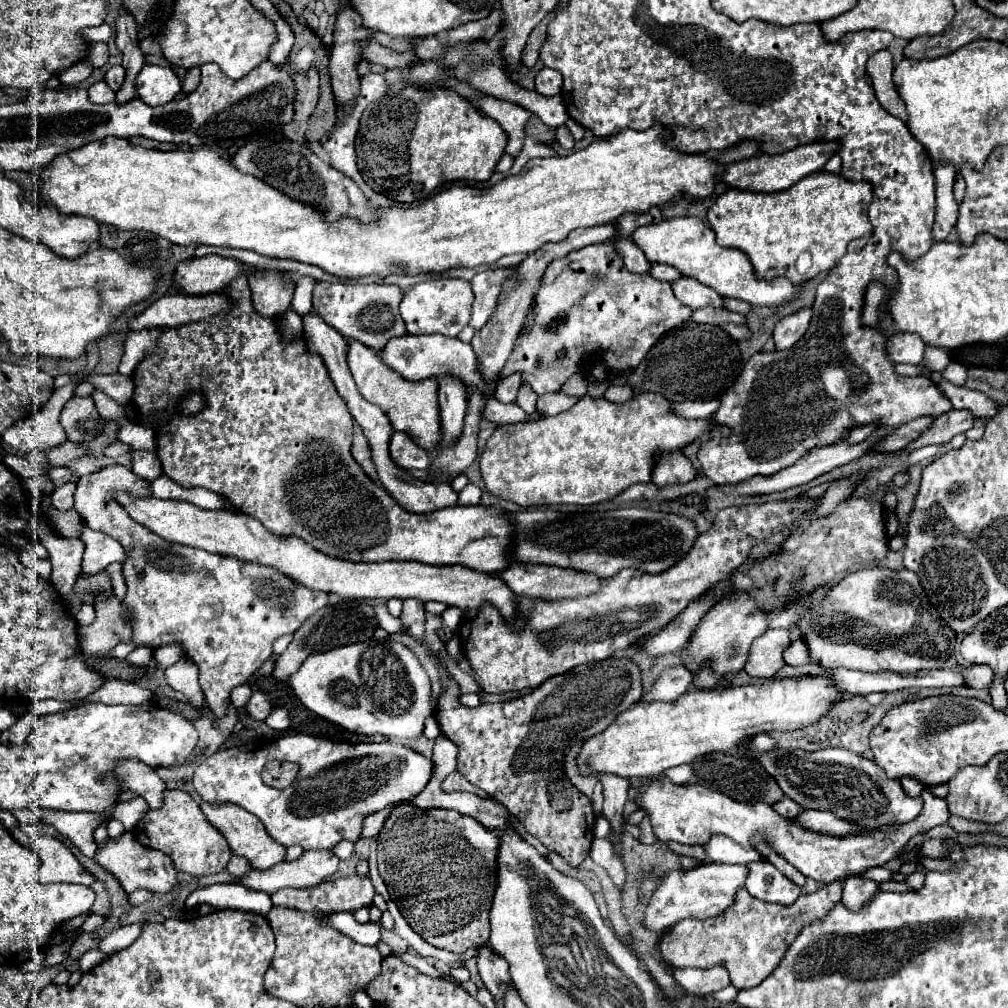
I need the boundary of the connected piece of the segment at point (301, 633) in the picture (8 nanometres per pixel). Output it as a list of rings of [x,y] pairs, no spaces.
[[[341,598],[339,602],[327,604],[321,610],[317,610],[313,616],[309,616],[309,620],[303,622],[299,626],[299,630],[293,632],[293,640],[287,646],[287,650],[277,656],[271,676],[277,682],[285,682],[293,672],[299,670],[299,666],[307,660],[307,656],[311,656],[315,652],[327,652],[327,650],[333,650],[333,648],[339,648],[339,646],[371,640],[377,628],[379,628],[379,622],[377,622],[375,610],[369,602]]]

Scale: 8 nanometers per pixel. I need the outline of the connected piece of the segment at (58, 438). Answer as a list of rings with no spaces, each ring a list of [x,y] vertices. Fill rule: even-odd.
[[[79,380],[57,388],[49,402],[43,404],[43,408],[7,428],[7,432],[1,434],[1,440],[13,450],[21,452],[47,452],[55,446],[65,444],[67,436],[59,424],[59,414],[65,402],[75,394],[77,384]]]

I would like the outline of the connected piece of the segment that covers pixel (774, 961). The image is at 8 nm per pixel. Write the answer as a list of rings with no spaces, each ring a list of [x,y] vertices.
[[[839,882],[827,884],[813,894],[801,894],[791,906],[783,906],[757,900],[745,888],[741,888],[735,894],[733,904],[721,914],[703,920],[681,920],[671,926],[671,930],[667,930],[659,940],[661,958],[675,968],[723,966],[729,972],[731,986],[737,990],[753,988],[779,966],[801,928],[825,918],[829,910],[841,902],[841,890],[843,886]]]

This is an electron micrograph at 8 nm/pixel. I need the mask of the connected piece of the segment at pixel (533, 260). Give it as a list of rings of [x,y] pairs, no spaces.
[[[613,222],[601,224],[601,226],[593,226],[593,228],[579,228],[579,230],[573,230],[561,242],[549,242],[549,244],[545,244],[537,252],[529,254],[525,262],[519,264],[519,280],[509,280],[507,282],[507,288],[503,288],[503,296],[499,300],[499,308],[497,308],[495,316],[485,324],[483,330],[477,330],[475,332],[475,338],[471,342],[473,344],[473,350],[477,354],[477,364],[479,364],[481,372],[483,372],[483,376],[485,376],[485,380],[489,380],[489,382],[497,382],[499,380],[499,368],[503,368],[503,364],[507,362],[507,356],[511,356],[511,348],[515,344],[515,336],[521,330],[523,318],[527,316],[527,308],[531,306],[531,300],[533,300],[533,296],[535,296],[535,292],[537,292],[537,288],[541,284],[541,276],[543,276],[547,264],[551,260],[555,260],[555,258],[567,256],[567,252],[573,252],[573,250],[583,248],[583,246],[607,242],[617,232],[619,232],[619,228]]]

